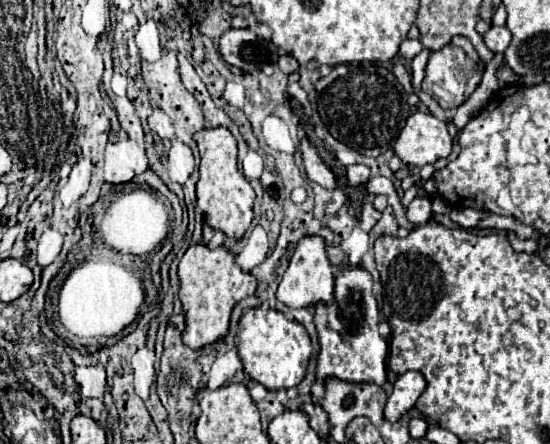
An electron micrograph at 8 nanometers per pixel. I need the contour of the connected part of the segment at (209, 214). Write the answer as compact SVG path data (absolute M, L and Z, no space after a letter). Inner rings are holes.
M211 128L195 134L195 142L201 154L199 180L197 180L197 206L205 222L213 230L221 230L233 240L241 240L253 220L255 192L247 178L237 168L237 142L227 128Z

